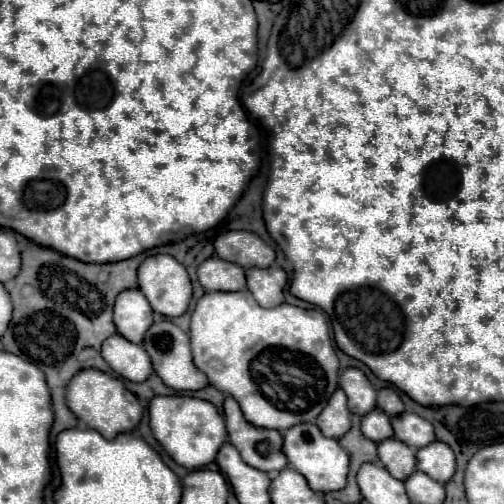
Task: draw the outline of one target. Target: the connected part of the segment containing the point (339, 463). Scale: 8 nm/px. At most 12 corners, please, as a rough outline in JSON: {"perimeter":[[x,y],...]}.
{"perimeter":[[315,424],[283,434],[289,466],[315,492],[345,486],[349,454]]}

